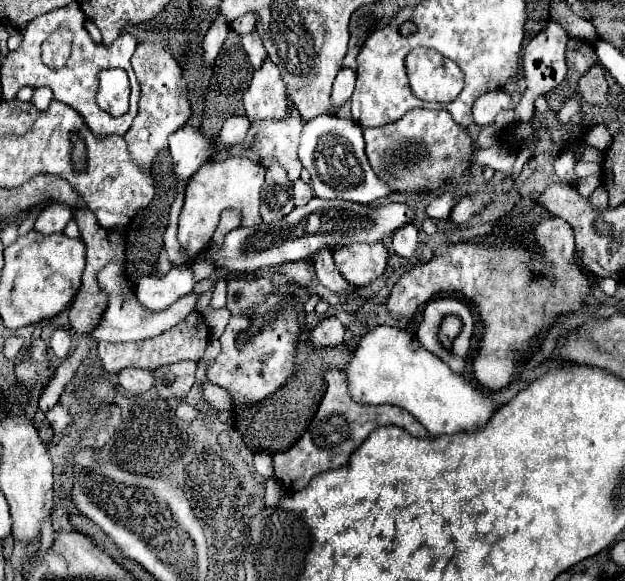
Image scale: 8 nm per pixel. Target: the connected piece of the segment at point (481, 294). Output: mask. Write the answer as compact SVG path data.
M559 217L543 219L535 227L535 239L543 249L543 259L533 259L525 249L515 245L443 245L435 259L411 269L393 285L387 309L397 317L411 317L415 309L427 303L437 291L461 291L477 305L477 311L485 323L481 349L471 361L473 375L483 387L499 391L511 381L511 375L515 373L517 363L531 339L539 333L547 335L549 327L561 315L581 311L581 297L591 289L589 277L575 263L575 237L567 221Z

